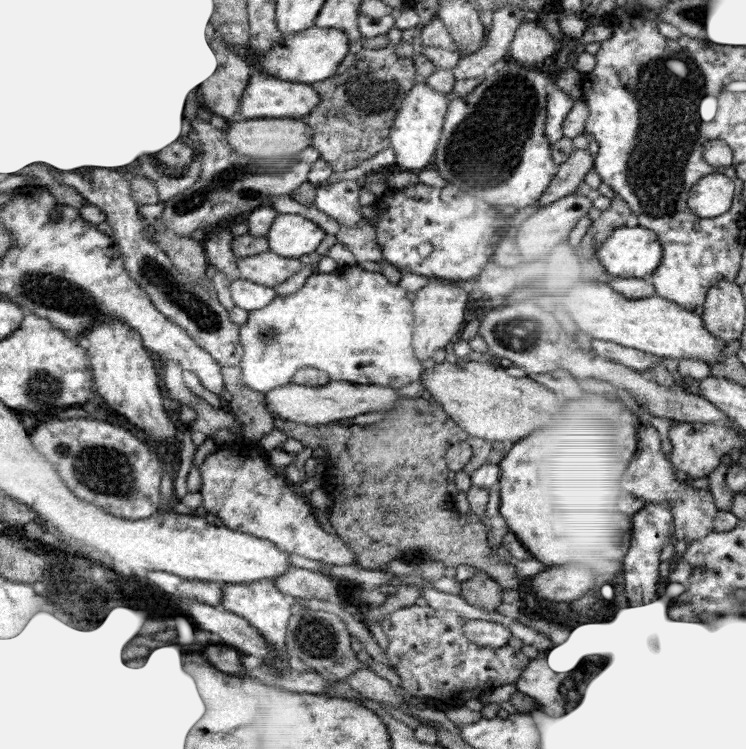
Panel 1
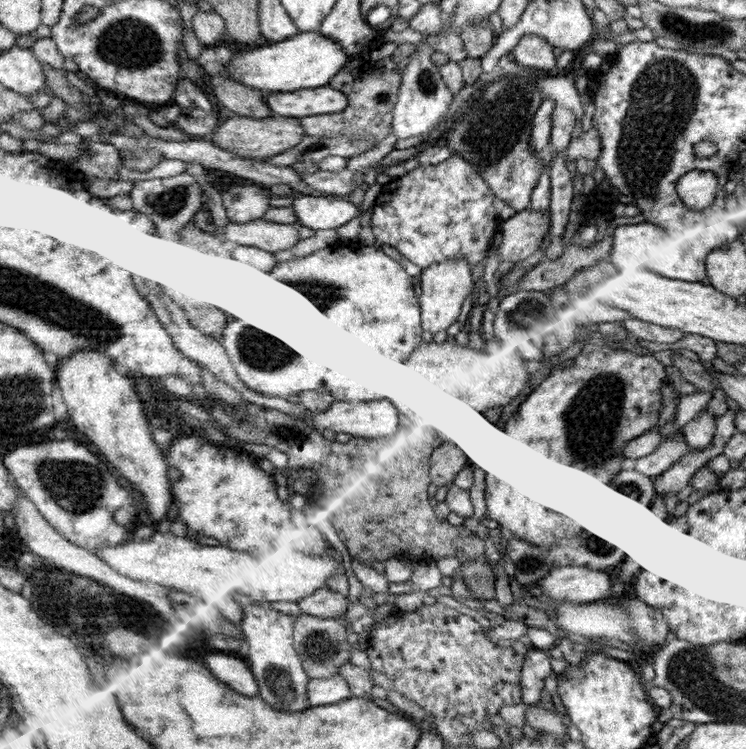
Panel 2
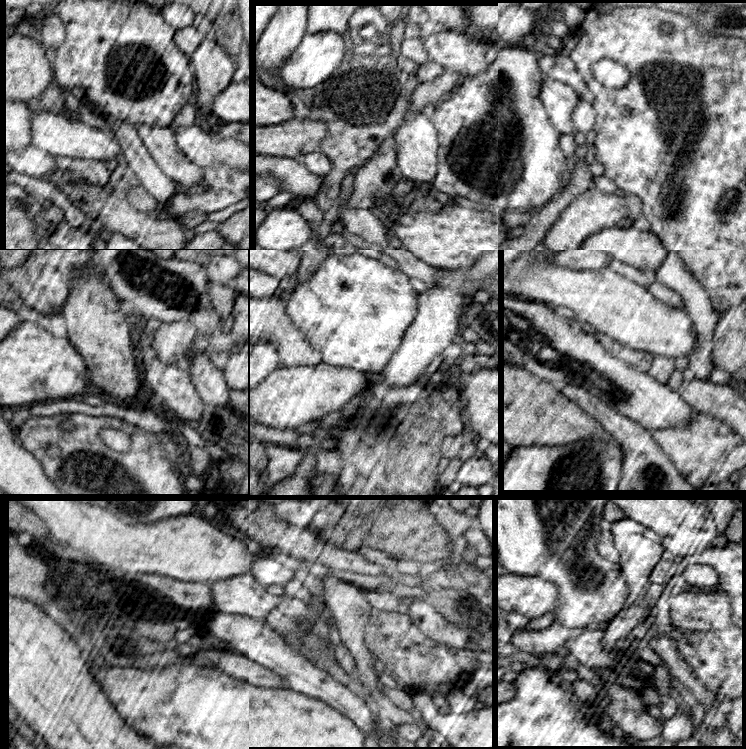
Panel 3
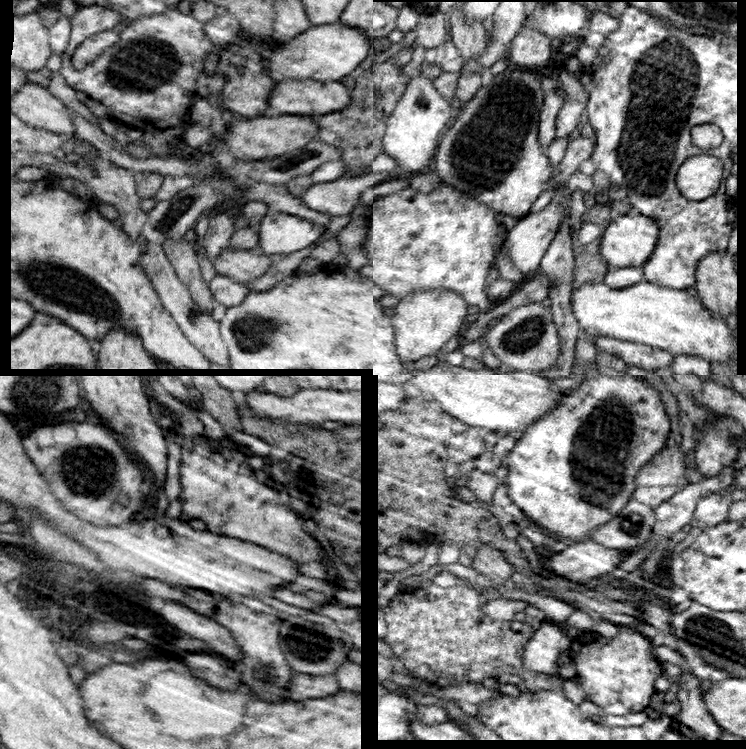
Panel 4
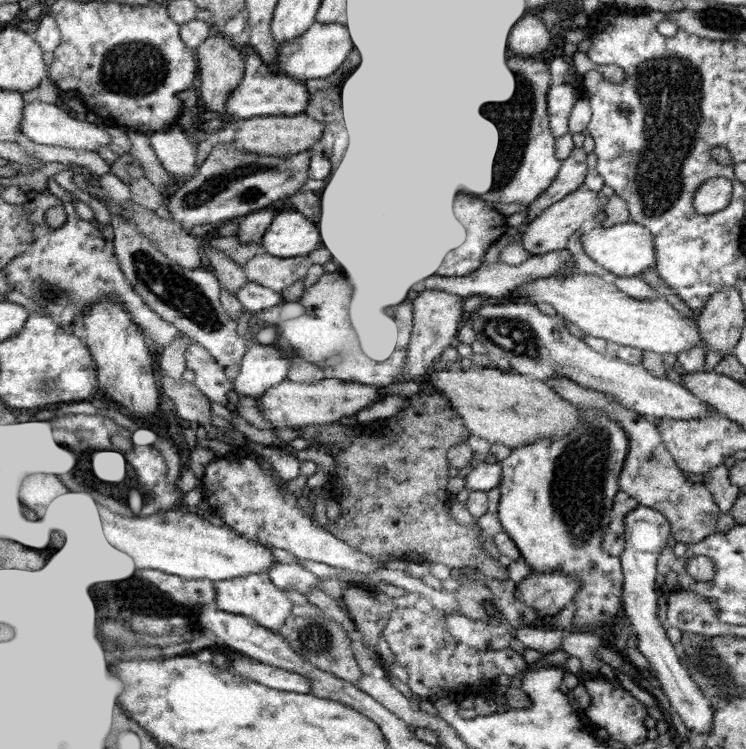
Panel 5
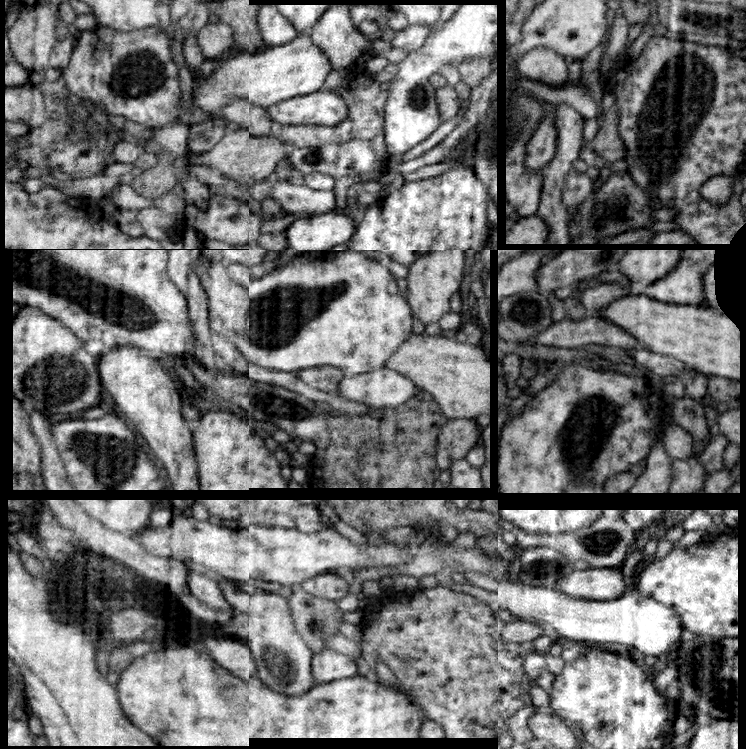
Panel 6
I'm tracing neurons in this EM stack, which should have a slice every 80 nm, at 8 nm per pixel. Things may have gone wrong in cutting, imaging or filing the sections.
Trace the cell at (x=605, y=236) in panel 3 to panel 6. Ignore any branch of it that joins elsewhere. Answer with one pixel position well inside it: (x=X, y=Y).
(x=654, y=255)

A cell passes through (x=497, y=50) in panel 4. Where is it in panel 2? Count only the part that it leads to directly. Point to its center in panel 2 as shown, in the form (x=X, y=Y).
(x=512, y=6)

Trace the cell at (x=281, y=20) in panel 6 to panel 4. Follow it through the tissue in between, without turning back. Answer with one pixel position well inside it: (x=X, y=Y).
(x=291, y=20)

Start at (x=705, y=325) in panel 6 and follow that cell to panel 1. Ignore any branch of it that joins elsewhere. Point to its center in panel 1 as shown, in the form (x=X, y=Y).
(x=662, y=328)

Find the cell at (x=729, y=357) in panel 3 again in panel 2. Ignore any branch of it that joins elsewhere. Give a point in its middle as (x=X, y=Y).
(x=729, y=273)

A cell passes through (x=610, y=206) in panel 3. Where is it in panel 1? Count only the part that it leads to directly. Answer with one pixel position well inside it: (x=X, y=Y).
(x=549, y=227)

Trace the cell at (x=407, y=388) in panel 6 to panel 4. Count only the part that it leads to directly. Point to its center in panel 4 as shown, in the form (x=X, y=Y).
(x=312, y=405)

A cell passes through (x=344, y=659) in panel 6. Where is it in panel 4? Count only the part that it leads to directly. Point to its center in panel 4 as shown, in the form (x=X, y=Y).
(x=303, y=687)

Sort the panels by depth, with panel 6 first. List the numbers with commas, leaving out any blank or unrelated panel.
6, 2, 4, 1, 5, 3

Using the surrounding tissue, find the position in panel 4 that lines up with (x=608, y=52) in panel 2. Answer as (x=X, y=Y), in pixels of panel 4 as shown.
(x=608, y=43)

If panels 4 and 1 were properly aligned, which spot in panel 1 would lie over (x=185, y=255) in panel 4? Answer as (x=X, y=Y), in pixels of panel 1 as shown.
(x=191, y=258)

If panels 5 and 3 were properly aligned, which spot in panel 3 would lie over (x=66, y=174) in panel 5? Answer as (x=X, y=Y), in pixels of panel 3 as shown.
(x=63, y=181)

